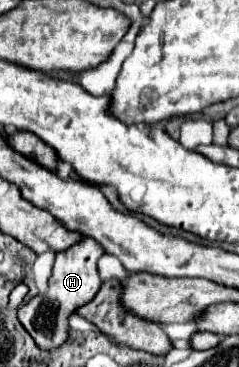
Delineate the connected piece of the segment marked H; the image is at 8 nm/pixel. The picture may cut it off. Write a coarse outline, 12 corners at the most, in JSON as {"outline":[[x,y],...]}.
{"outline":[[84,237],[56,255],[46,293],[18,309],[44,351],[100,291],[102,247]]}

